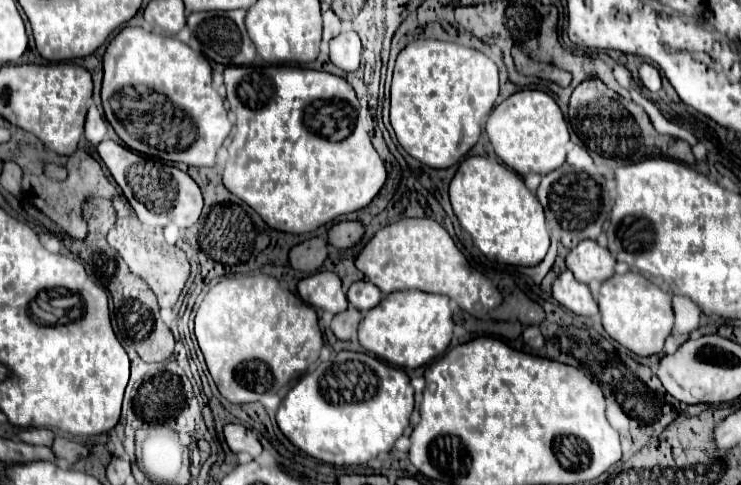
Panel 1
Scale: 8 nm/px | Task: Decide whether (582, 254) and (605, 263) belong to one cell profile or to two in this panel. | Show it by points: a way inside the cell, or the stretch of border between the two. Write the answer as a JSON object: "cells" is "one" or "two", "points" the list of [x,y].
{"cells":"one","points":[[600,251]]}

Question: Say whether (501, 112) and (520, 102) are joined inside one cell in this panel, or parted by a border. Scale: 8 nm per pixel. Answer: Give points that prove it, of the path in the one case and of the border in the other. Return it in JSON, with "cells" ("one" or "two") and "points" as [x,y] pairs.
{"cells":"one","points":[[511,100]]}

